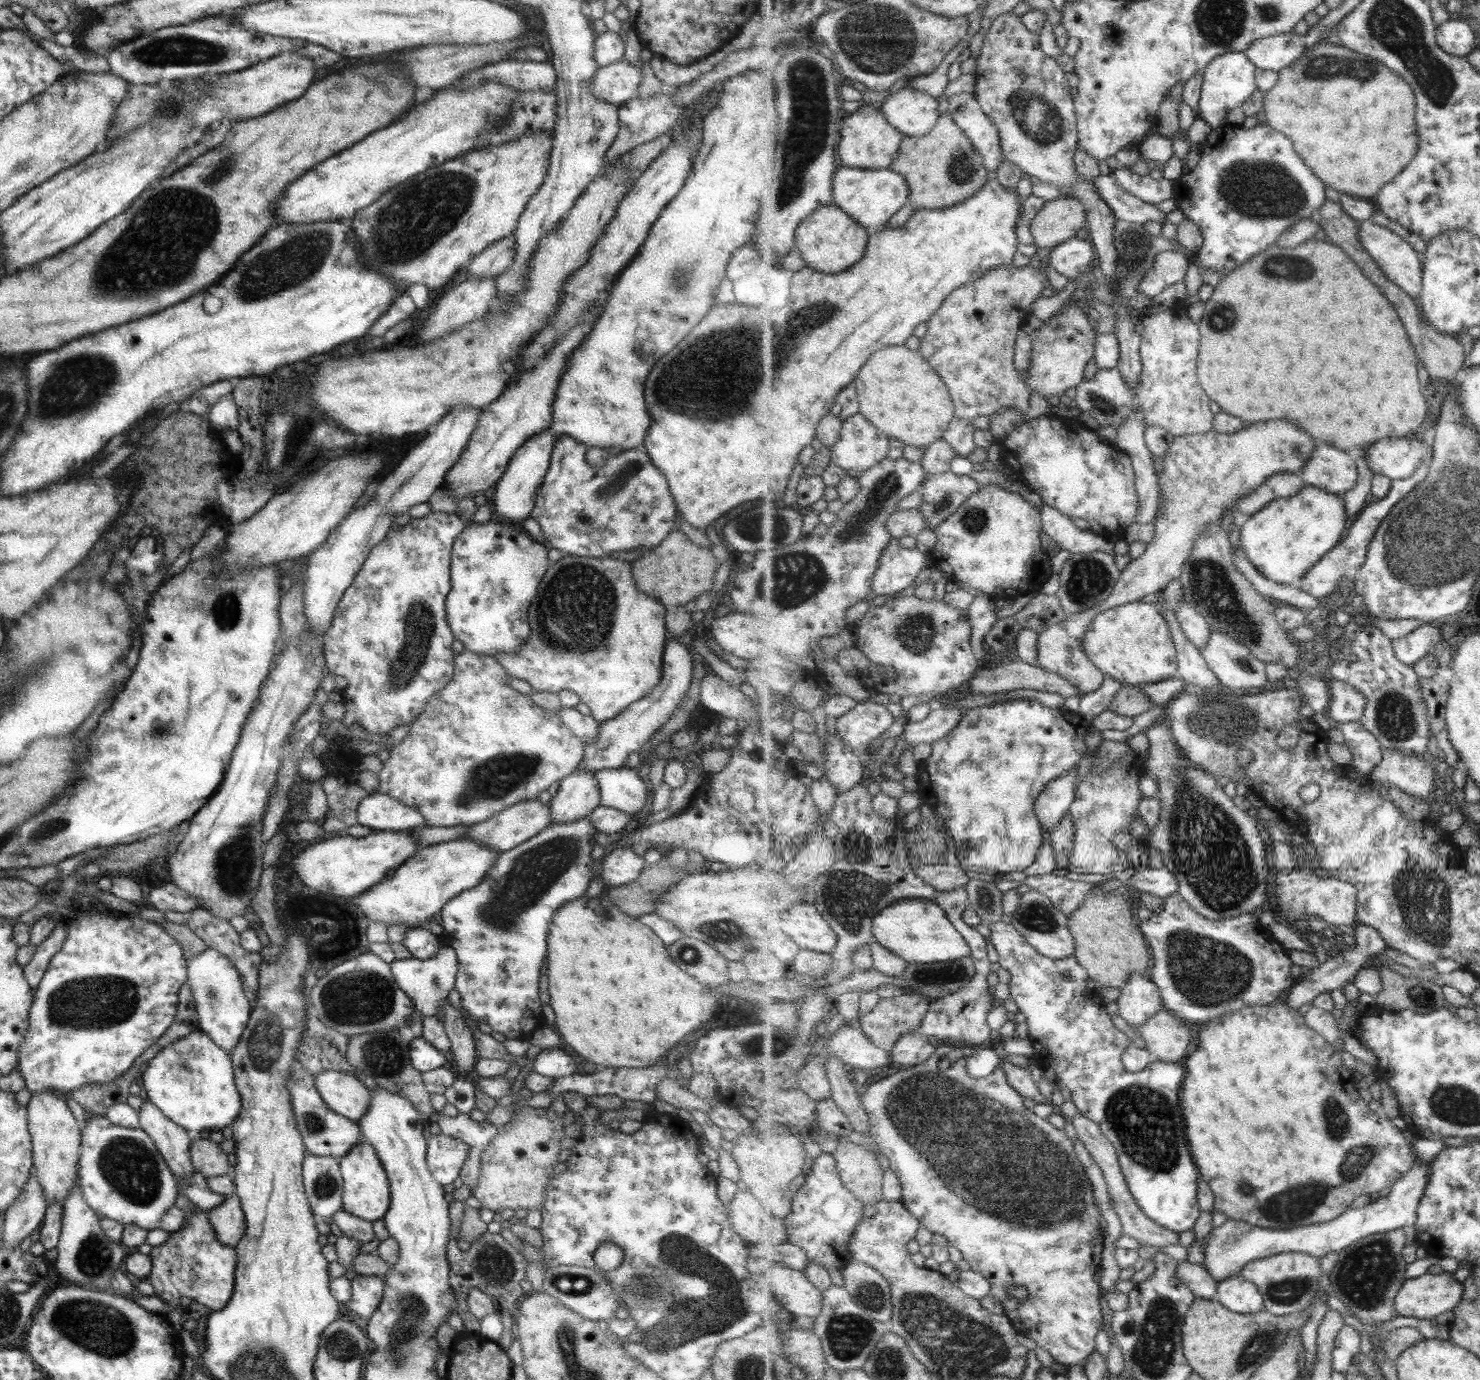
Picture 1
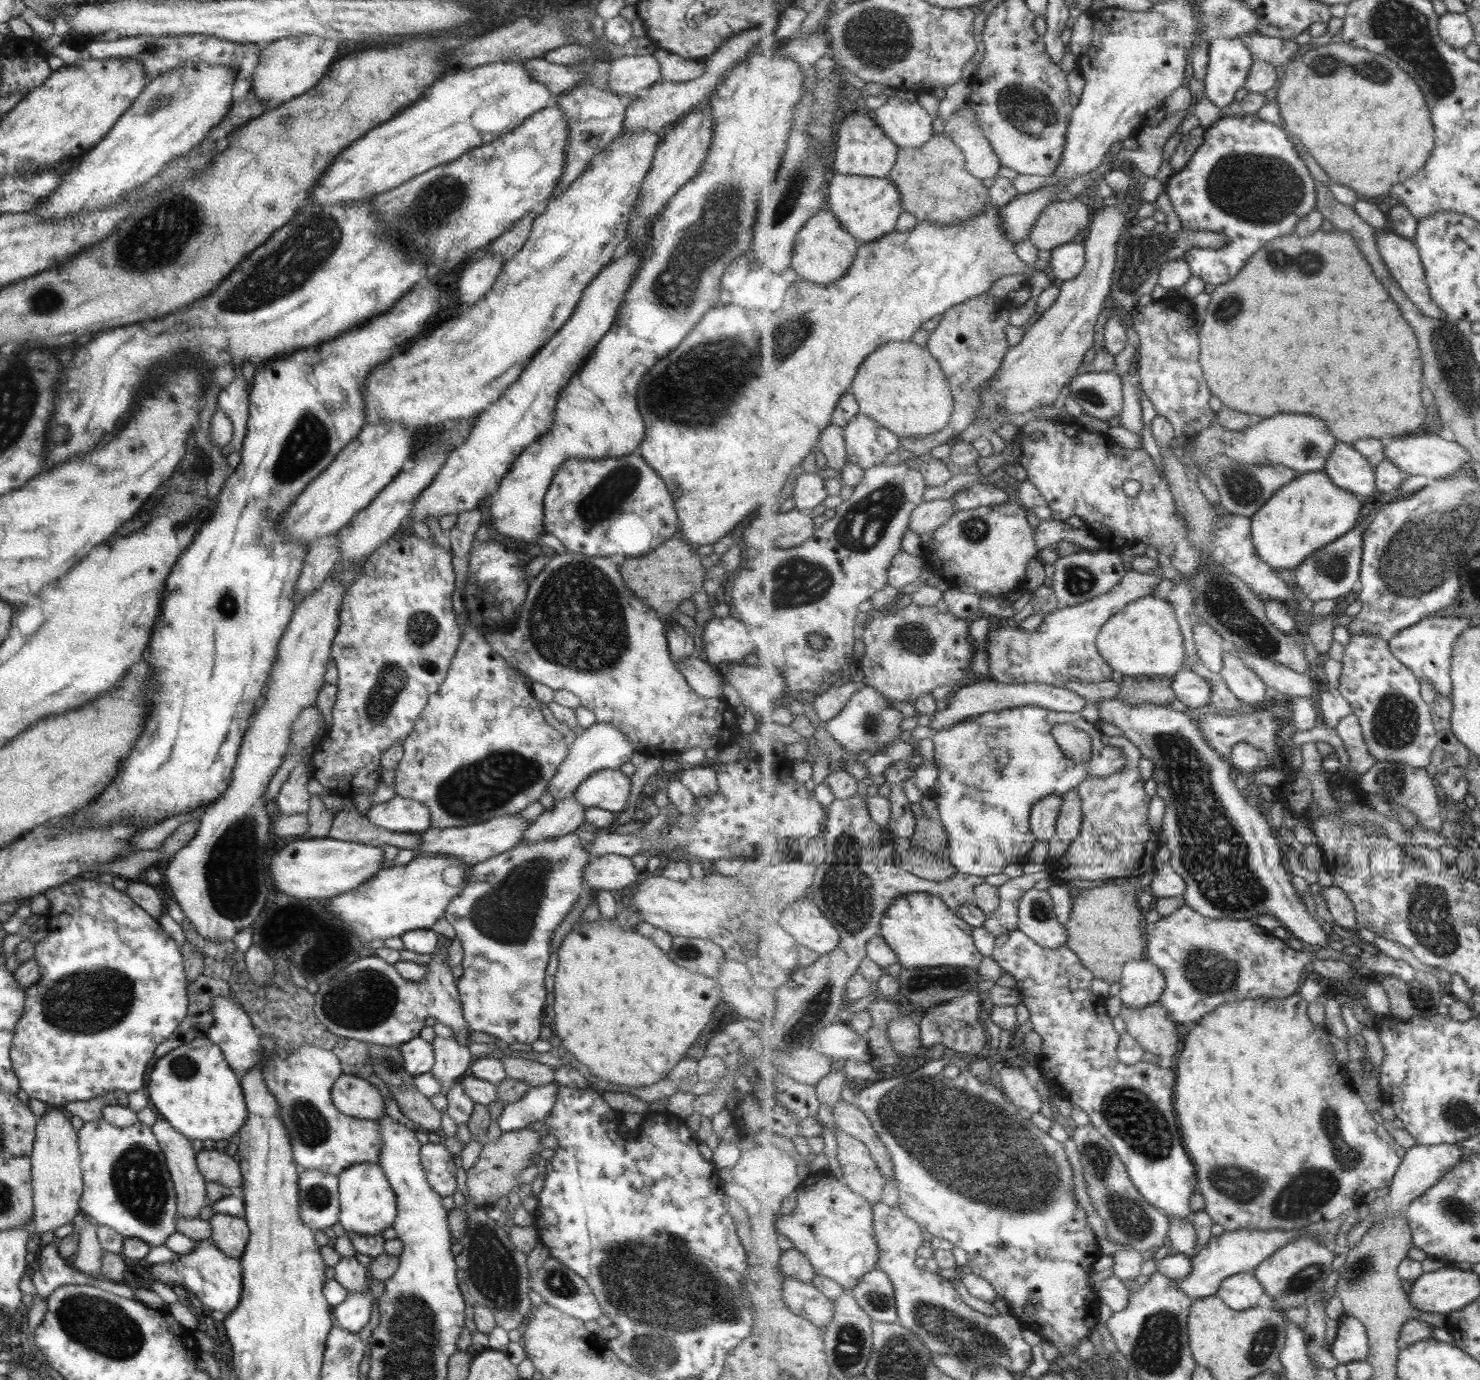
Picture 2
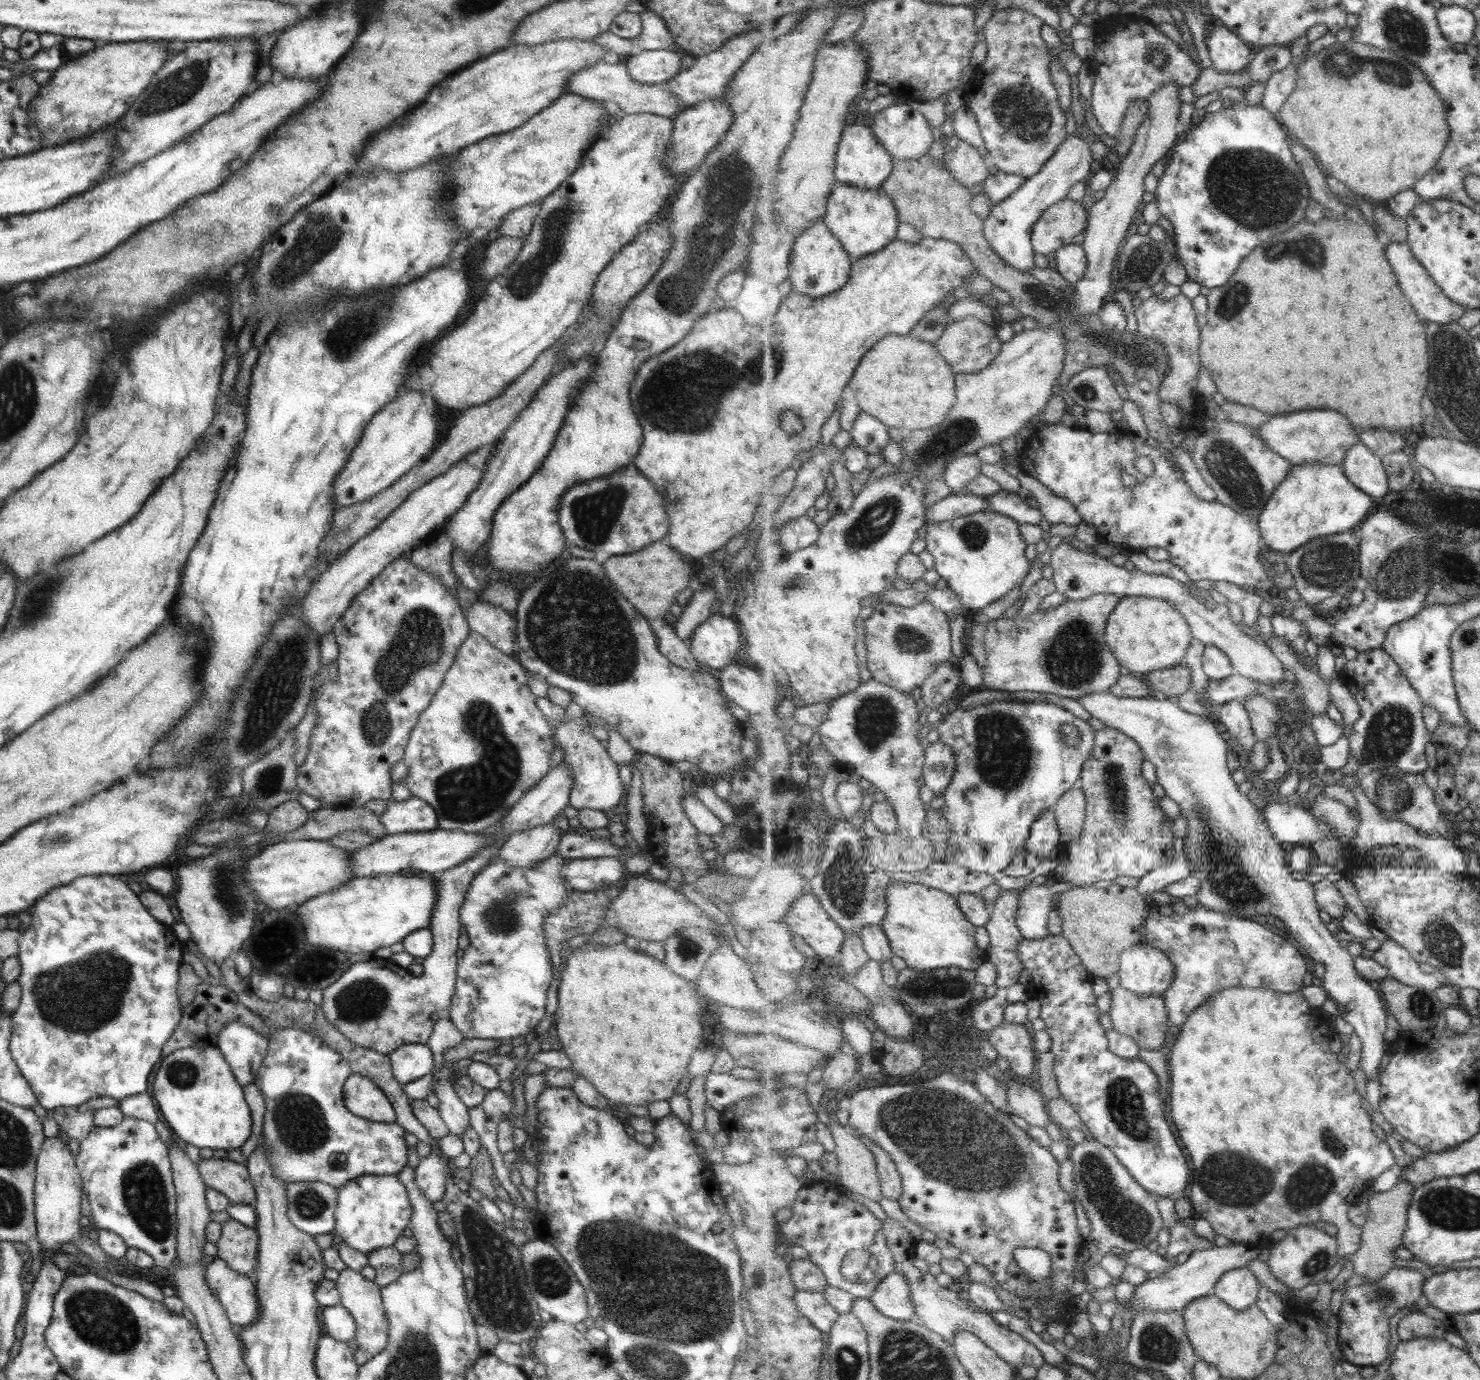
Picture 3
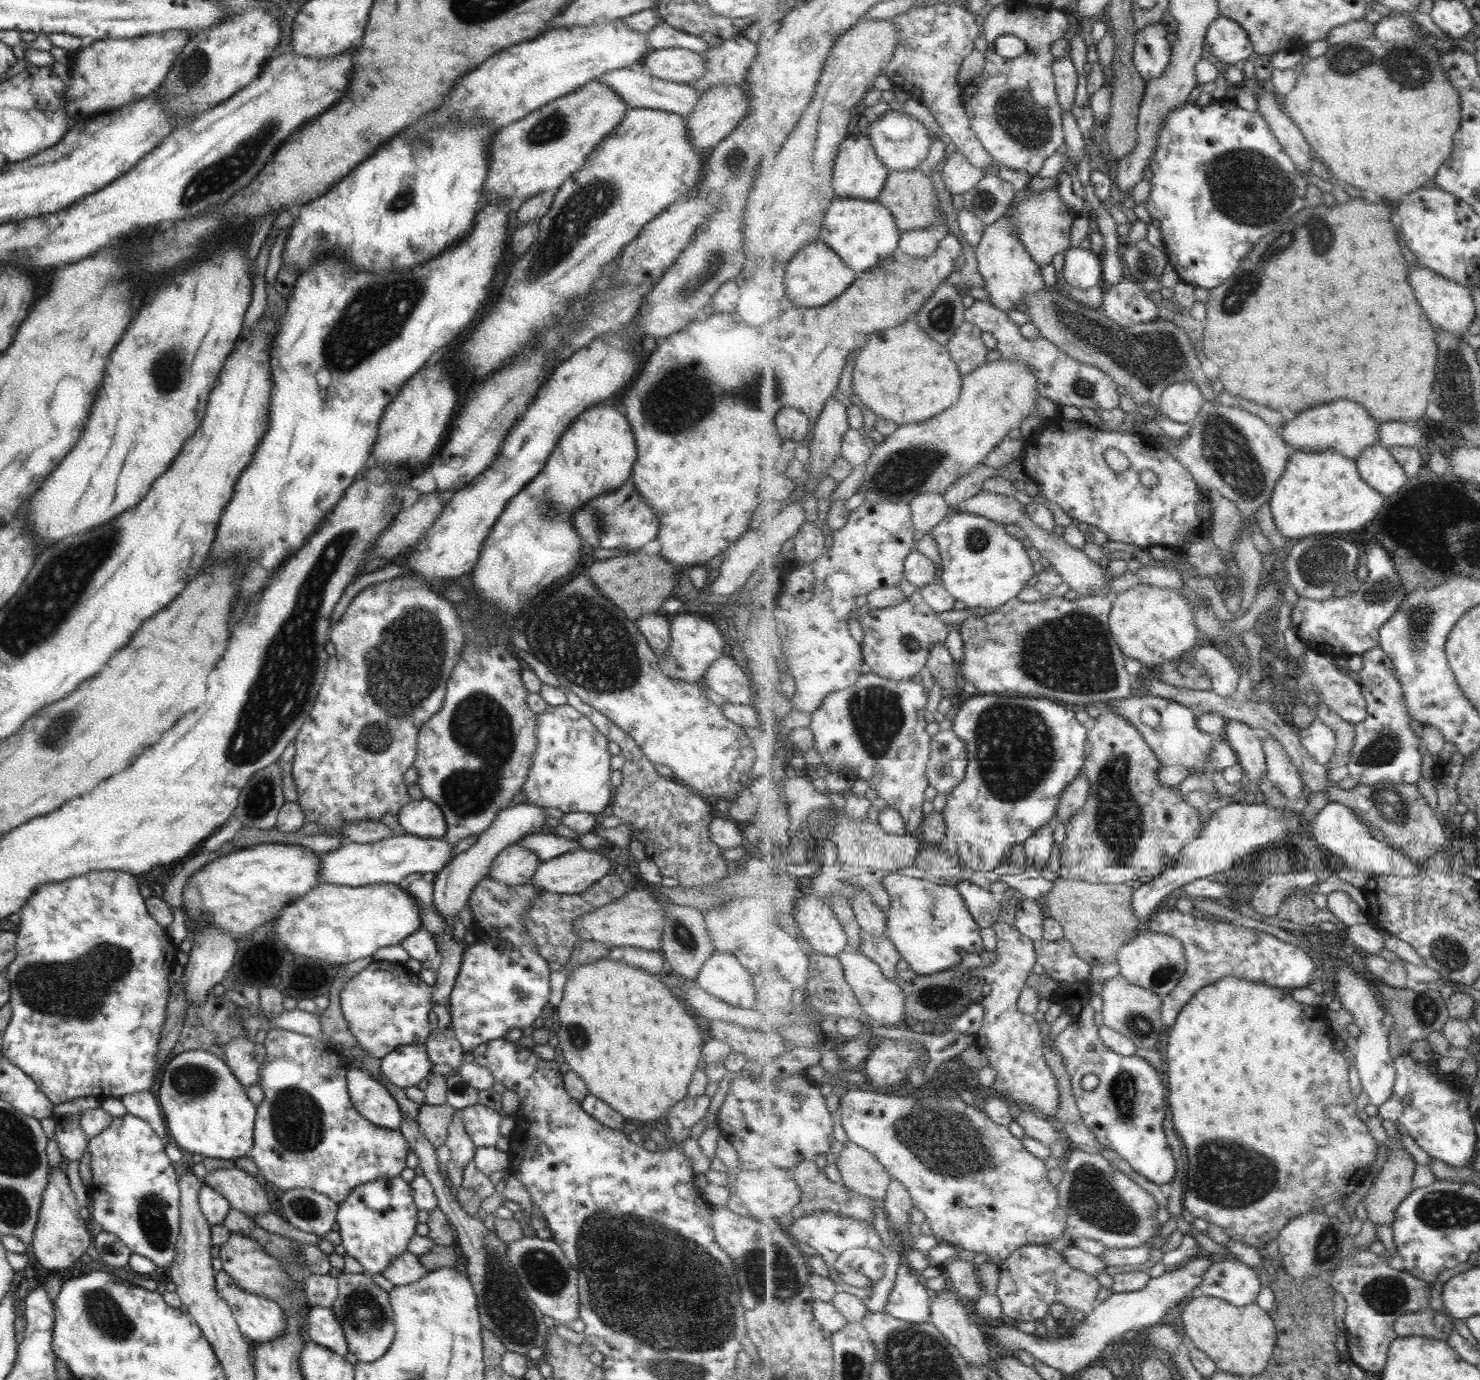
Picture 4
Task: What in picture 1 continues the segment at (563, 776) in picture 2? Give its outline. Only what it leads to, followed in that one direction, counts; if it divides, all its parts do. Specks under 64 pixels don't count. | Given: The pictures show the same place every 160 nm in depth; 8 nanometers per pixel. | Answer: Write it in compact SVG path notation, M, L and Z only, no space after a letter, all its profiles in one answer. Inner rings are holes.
M666 641L663 648L661 680L653 692L633 704L628 704L615 718L601 722L598 725L598 737L591 744L584 745L583 759L575 772L589 770L595 772L601 769L617 769L624 767L627 756L631 752L638 752L644 744L667 722L673 710L678 708L681 697L687 693L692 673L691 662L687 648L677 641Z

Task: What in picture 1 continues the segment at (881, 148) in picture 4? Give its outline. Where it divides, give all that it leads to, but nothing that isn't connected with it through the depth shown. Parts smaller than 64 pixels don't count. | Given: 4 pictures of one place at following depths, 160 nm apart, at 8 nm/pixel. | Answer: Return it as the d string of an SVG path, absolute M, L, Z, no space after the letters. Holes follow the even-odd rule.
M909 86L888 95L880 109L888 121L909 138L929 134L940 118L936 98Z

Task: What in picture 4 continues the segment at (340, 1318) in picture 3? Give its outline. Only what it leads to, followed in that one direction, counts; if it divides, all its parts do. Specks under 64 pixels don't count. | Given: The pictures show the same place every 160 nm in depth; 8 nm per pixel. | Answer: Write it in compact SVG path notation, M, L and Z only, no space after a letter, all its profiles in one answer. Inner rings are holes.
M331 1307L308 1308L305 1322L307 1322L304 1325L305 1332L307 1332L305 1340L324 1346L339 1356L344 1356L348 1352L345 1334Z

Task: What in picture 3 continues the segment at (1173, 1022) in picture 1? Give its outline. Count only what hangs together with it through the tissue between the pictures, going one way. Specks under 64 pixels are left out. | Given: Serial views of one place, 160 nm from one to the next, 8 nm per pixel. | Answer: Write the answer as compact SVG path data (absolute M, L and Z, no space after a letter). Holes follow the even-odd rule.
M1123 985L1110 989L1112 994L1112 1007L1110 1010L1114 1029L1121 1034L1130 1036L1140 1048L1148 1050L1161 1050L1165 1044L1167 1030L1171 1026L1167 1018L1167 1006L1163 996L1143 996L1127 990Z

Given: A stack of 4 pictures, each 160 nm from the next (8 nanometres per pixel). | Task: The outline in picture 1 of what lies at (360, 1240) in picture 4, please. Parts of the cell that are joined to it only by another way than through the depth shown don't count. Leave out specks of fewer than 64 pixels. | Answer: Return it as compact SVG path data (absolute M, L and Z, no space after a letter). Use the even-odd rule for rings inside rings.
M361 1137L357 1146L351 1146L344 1157L338 1158L338 1162L342 1178L341 1209L345 1209L346 1213L370 1223L382 1218L389 1206L389 1183L374 1149Z

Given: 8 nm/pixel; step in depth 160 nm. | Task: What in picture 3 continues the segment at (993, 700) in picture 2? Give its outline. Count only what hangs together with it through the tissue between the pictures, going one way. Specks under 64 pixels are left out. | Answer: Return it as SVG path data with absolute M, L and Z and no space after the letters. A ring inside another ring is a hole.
M1099 692L1095 694L1087 694L1083 698L1077 698L1080 704L1084 707L1086 711L1089 711L1093 717L1100 720L1106 726L1111 728L1115 728L1128 734L1131 738L1136 739L1138 743L1140 743L1142 750L1144 751L1145 759L1151 762L1156 768L1157 772L1157 782L1164 789L1165 795L1171 798L1174 802L1178 804L1180 807L1180 818L1184 817L1188 821L1188 826L1186 829L1186 839L1184 841L1184 852L1188 854L1188 858L1194 866L1196 866L1196 873L1194 874L1197 878L1201 879L1201 888L1200 891L1196 894L1197 901L1201 903L1201 907L1209 910L1215 910L1217 912L1223 912L1227 914L1235 914L1239 918L1250 919L1251 916L1255 916L1255 914L1267 914L1280 919L1284 924L1286 930L1289 931L1290 934L1294 936L1294 938L1301 944L1304 950L1313 958L1316 962L1320 962L1324 968L1325 973L1323 976L1323 980L1320 981L1322 987L1328 992L1330 999L1336 1002L1338 1014L1341 1015L1349 1024L1353 1025L1355 1028L1355 1033L1362 1043L1362 1051L1361 1051L1361 1068L1363 1072L1365 1072L1365 1076L1378 1076L1380 1080L1380 1074L1383 1072L1379 1072L1379 1066L1381 1066L1381 1062L1383 1062L1383 1056L1385 1056L1385 1044L1388 1042L1385 1041L1385 1032L1387 1032L1387 1014L1389 1011L1387 1010L1387 1004L1381 1000L1381 996L1379 996L1379 991L1374 987L1373 983L1369 980L1366 980L1363 977L1363 974L1356 969L1355 958L1349 954L1349 950L1347 948L1343 948L1341 944L1338 942L1338 938L1335 934L1329 932L1327 930L1326 917L1324 917L1319 909L1317 900L1316 900L1316 886L1314 885L1314 879L1307 877L1304 880L1295 880L1293 876L1291 876L1290 866L1287 866L1287 862L1285 862L1285 850L1281 848L1281 844L1274 837L1274 834L1270 831L1270 828L1265 820L1264 810L1257 808L1255 804L1249 798L1247 798L1245 794L1245 787L1242 785L1237 785L1237 782L1233 780L1233 771L1229 768L1229 748L1226 750L1225 745L1226 742L1221 738L1221 734L1217 732L1216 721L1209 718L1207 715L1197 715L1190 714L1189 712L1185 712L1183 708L1180 708L1177 705L1176 700L1166 699L1163 697L1151 697L1151 698L1131 698L1127 696L1115 696L1115 694L1111 694L1109 692Z

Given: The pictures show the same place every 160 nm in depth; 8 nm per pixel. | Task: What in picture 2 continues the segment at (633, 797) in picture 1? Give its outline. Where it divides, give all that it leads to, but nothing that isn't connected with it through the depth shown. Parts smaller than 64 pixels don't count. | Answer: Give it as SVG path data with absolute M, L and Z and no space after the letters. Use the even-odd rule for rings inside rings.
M602 769L590 774L574 790L574 797L585 808L598 808L619 814L629 798L629 777L619 769Z

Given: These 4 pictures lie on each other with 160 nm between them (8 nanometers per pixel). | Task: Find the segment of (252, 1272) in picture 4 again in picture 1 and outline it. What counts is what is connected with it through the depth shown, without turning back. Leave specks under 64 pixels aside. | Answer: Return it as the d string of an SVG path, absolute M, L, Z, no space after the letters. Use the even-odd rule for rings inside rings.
M227 1195L217 1206L206 1211L206 1215L209 1226L221 1245L233 1249L243 1238L246 1227L237 1195Z

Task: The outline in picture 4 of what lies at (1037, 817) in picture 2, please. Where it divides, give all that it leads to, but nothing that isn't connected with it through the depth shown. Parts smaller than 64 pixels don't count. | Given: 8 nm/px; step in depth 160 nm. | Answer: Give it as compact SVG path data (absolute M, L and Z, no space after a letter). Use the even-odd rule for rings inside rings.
M1054 823L1042 826L1036 833L1028 838L1024 844L1026 864L1038 869L1046 868L1053 846L1055 846Z

